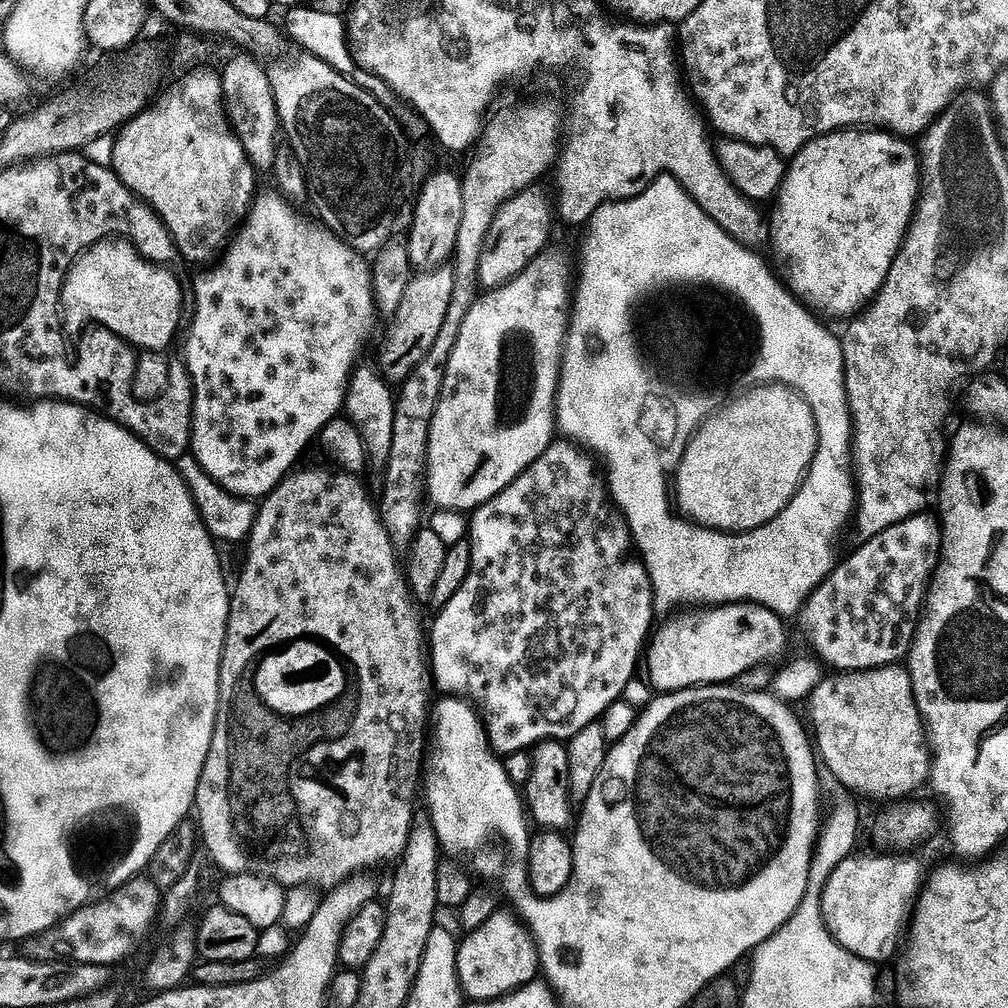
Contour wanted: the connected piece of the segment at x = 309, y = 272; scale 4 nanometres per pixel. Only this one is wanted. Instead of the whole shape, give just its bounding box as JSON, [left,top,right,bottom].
[182,191,378,498]

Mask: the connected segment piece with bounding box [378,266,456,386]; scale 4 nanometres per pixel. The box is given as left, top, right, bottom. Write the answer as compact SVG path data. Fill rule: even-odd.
M448 266L411 277L397 312L390 317L392 325L389 326L388 333L384 336L384 345L380 348L378 372L389 385L403 385L430 354L434 342L438 342L442 322L446 322L446 310L450 310L455 289L456 273Z

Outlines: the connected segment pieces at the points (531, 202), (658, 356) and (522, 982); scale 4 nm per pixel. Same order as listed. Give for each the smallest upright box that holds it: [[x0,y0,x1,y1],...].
[[479,188,554,290],[556,174,858,618],[456,910,541,1002]]

